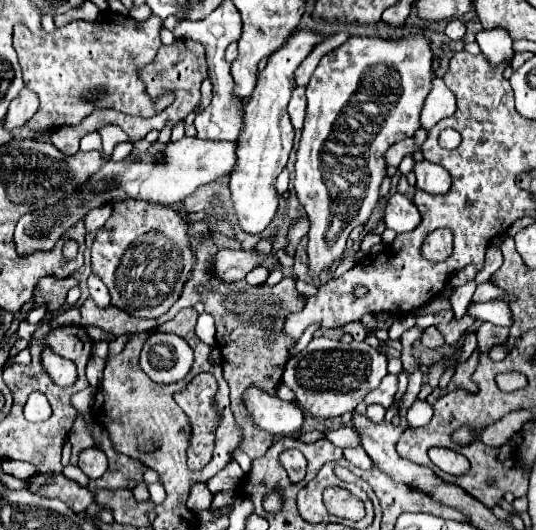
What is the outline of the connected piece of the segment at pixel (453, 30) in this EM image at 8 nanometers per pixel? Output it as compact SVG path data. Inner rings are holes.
M451 20L447 22L445 26L445 34L451 38L451 40L461 40L465 36L465 24L461 20Z

